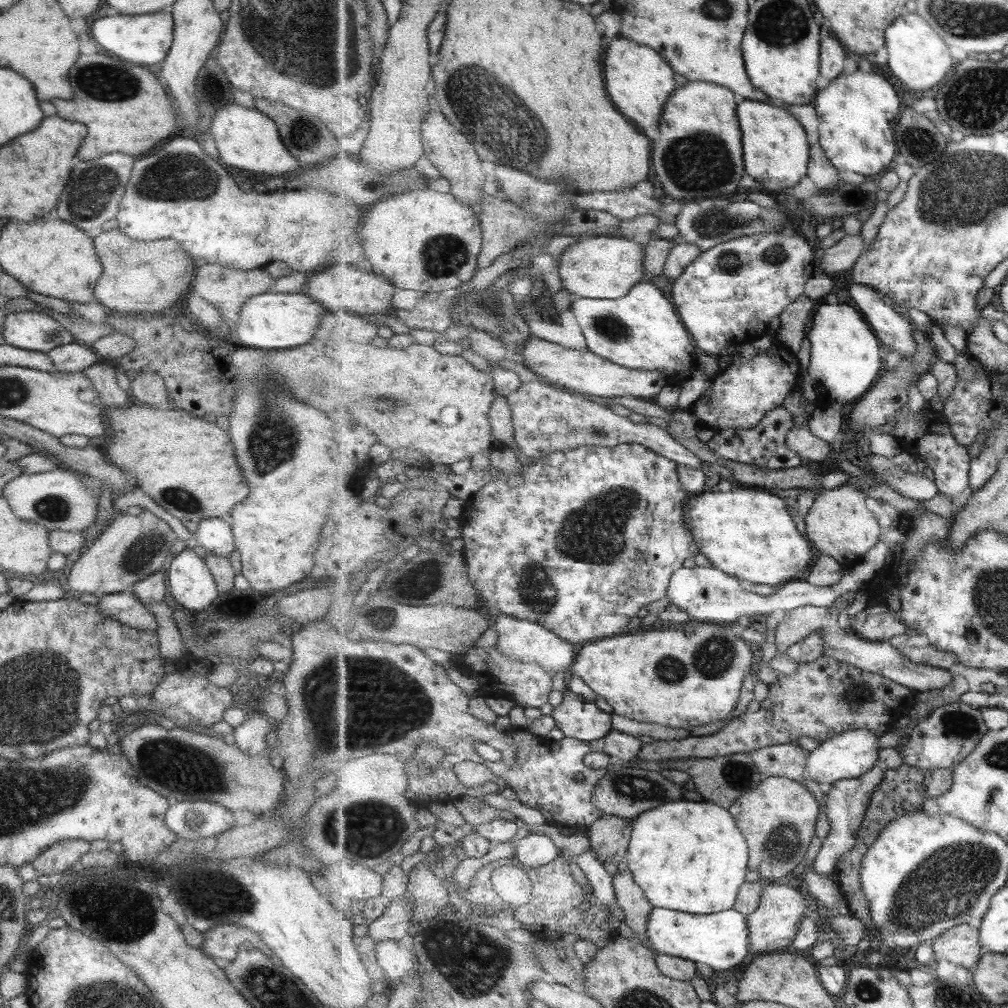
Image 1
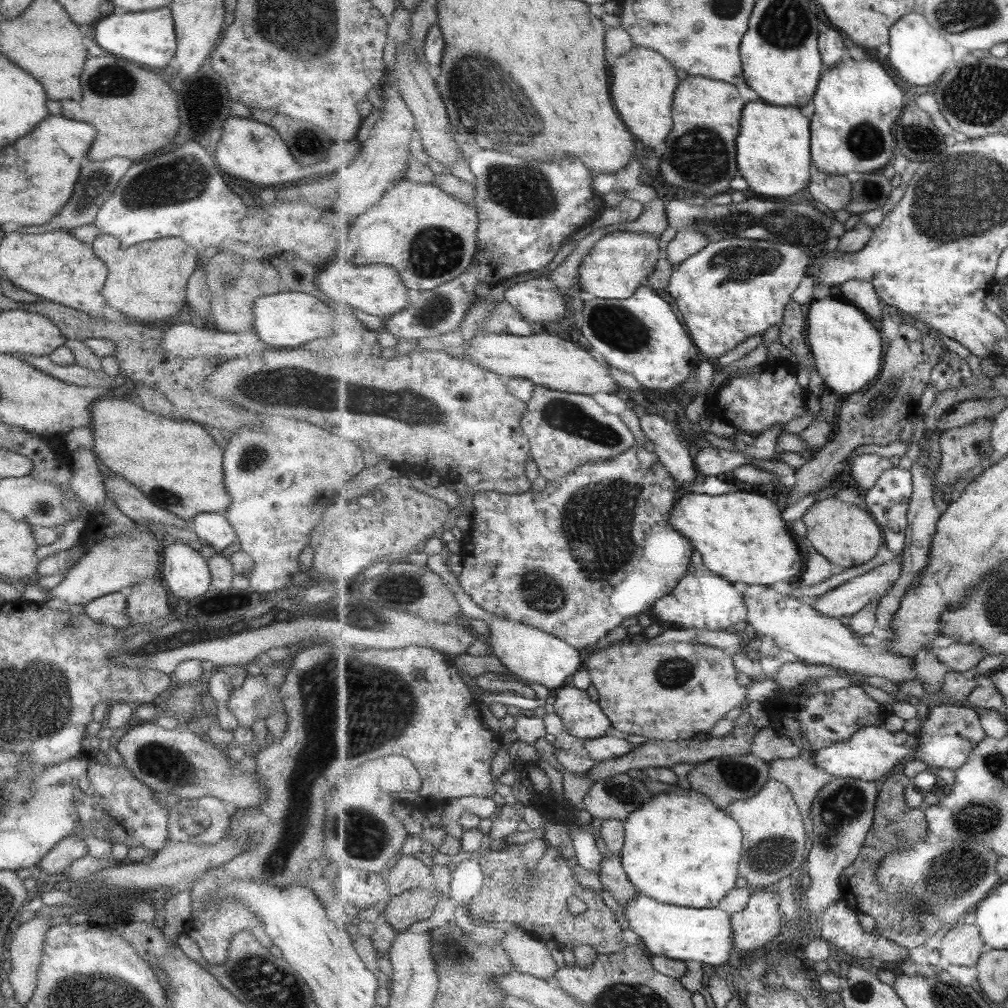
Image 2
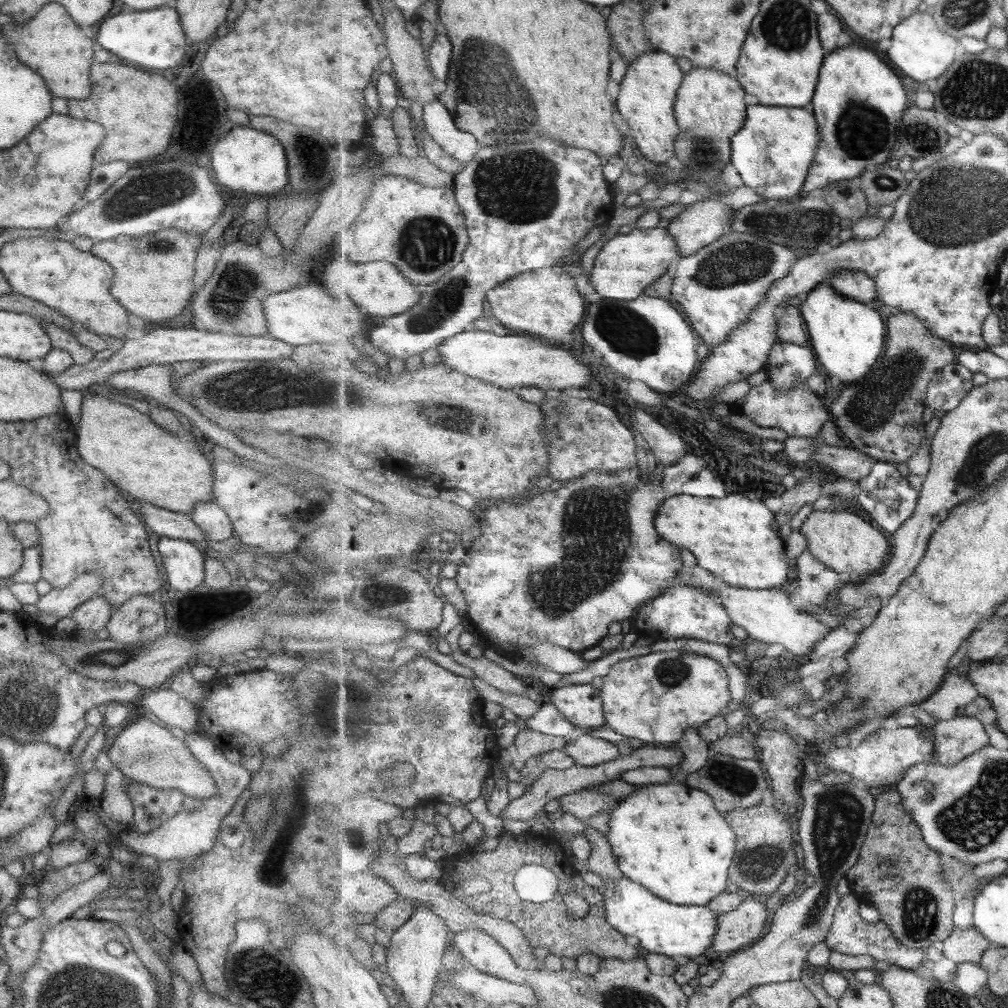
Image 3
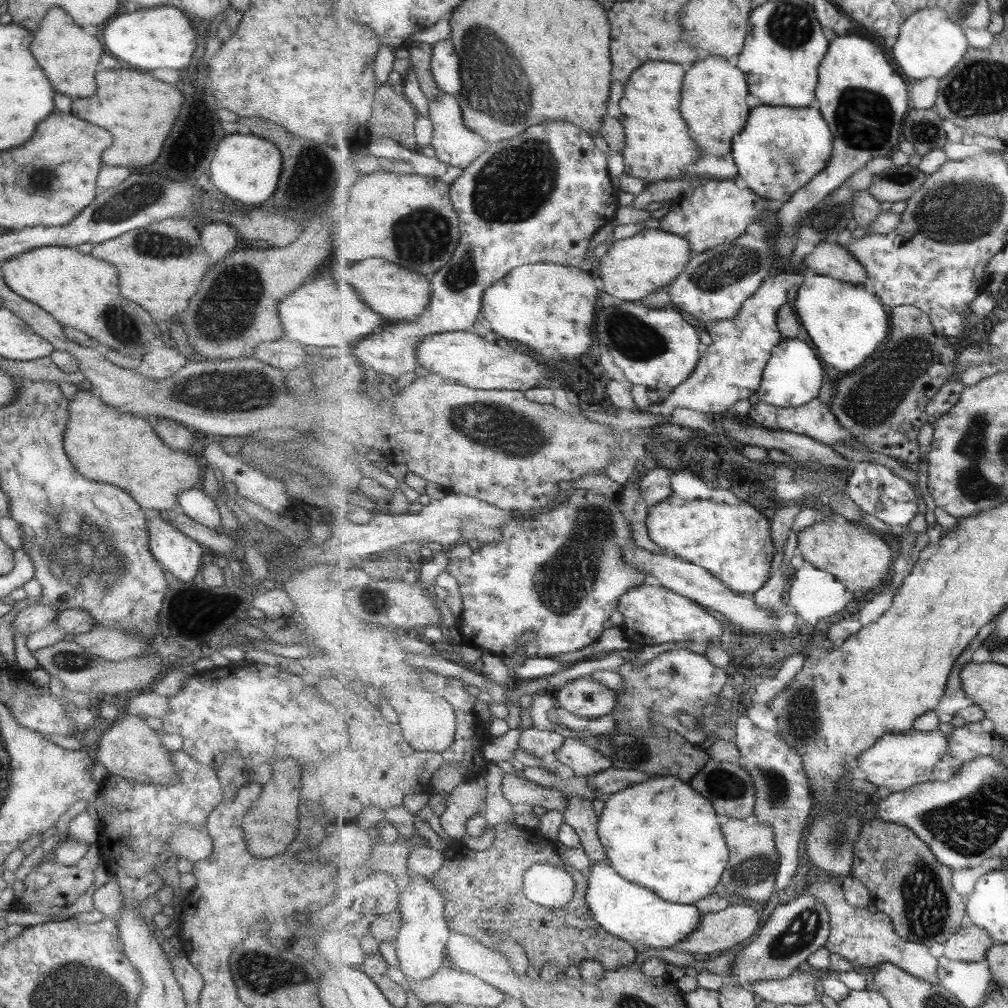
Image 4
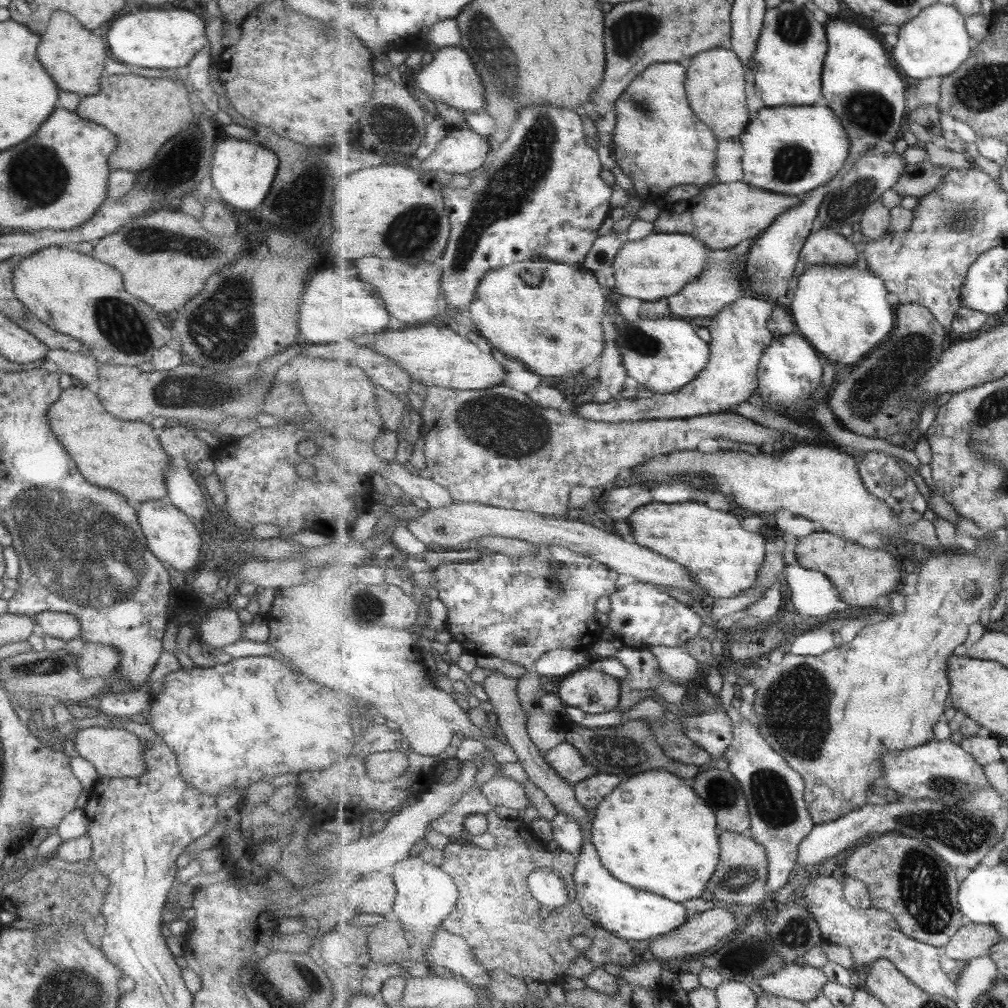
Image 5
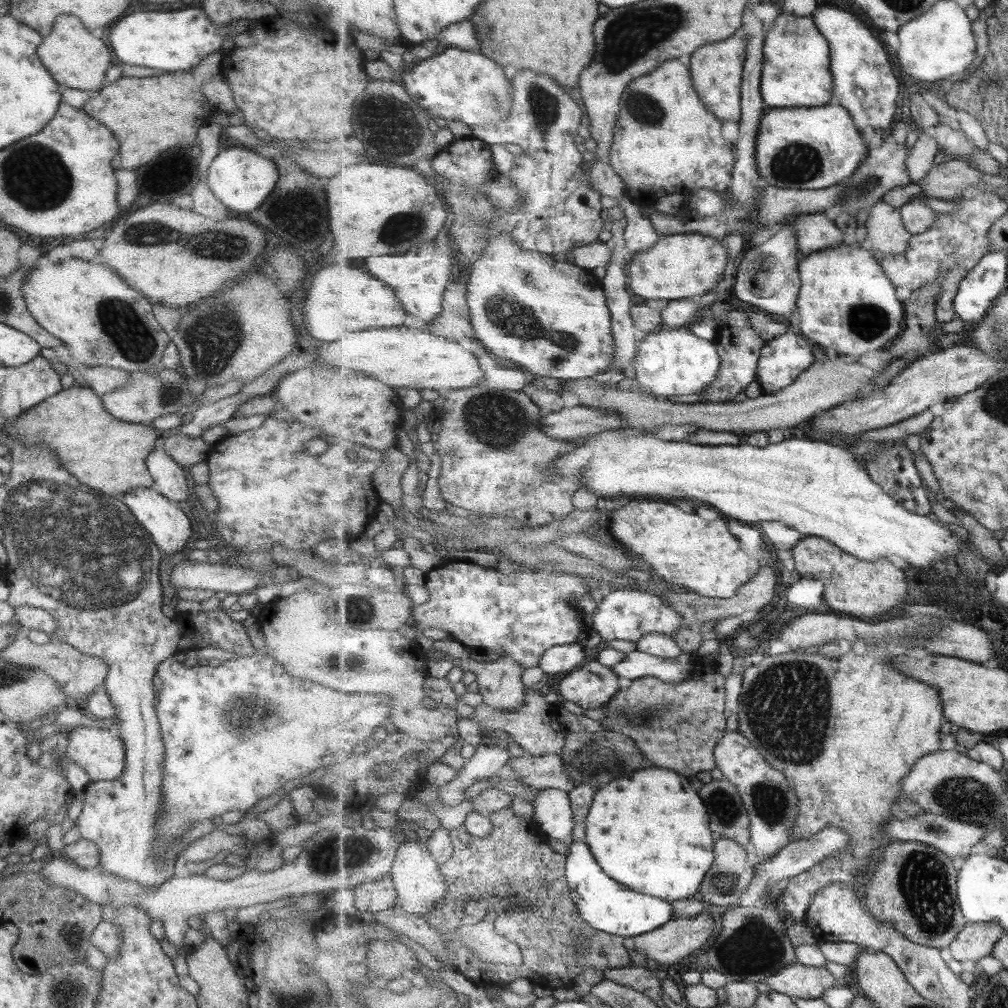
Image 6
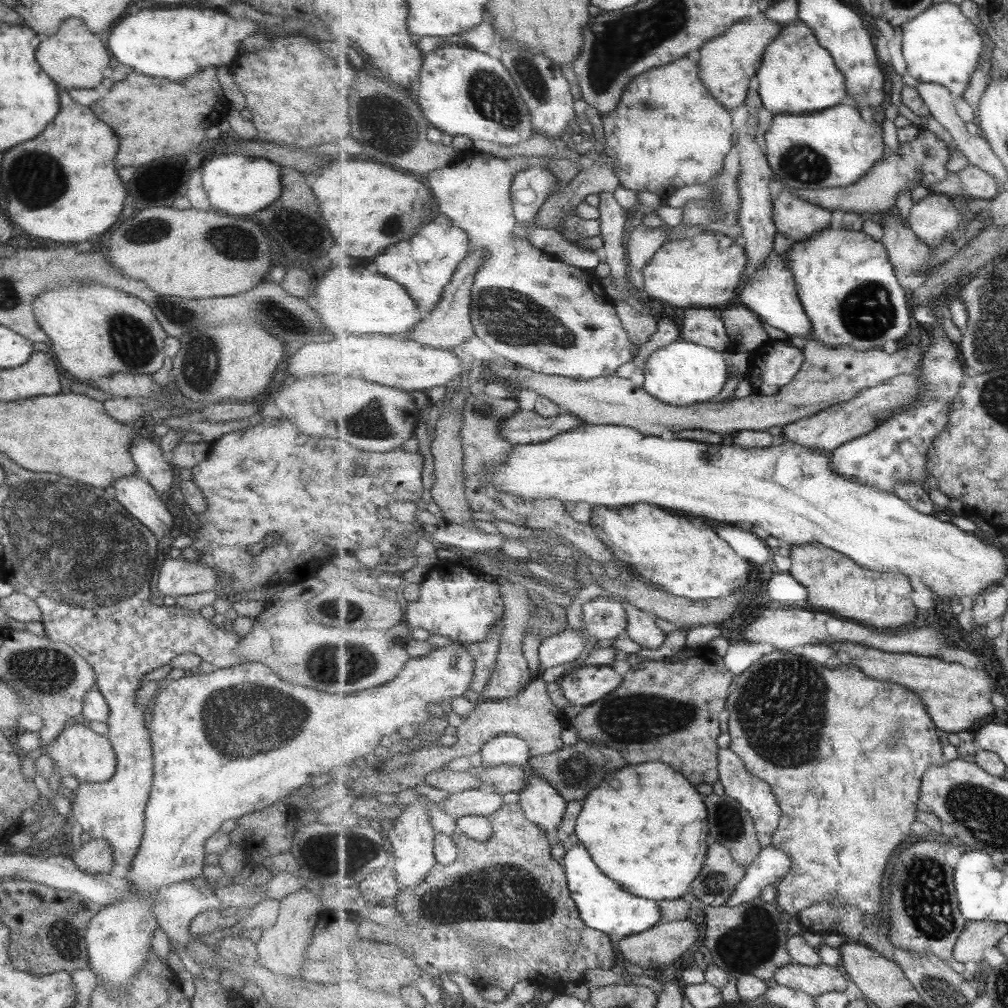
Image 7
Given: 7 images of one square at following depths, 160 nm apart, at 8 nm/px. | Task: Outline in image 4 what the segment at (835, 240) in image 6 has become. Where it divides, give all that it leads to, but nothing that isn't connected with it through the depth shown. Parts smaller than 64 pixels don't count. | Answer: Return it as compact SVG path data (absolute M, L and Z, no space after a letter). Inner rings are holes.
M833 240L816 245L815 249L805 256L803 263L816 275L825 275L860 285L865 285L868 281L865 266L849 249L841 247Z

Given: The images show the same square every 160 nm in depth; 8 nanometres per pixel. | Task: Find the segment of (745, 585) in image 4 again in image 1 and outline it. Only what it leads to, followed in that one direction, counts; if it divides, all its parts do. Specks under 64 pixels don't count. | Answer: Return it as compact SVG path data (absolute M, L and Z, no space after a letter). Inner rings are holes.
M735 490L693 495L684 512L689 530L715 568L755 584L783 586L805 572L813 560L812 543L793 522L787 502L769 492Z

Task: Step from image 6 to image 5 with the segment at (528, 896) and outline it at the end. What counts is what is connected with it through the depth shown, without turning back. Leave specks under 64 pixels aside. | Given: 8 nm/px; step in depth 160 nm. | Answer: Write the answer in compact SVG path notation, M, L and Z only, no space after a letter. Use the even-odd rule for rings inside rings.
M491 809L486 815L490 822L489 832L496 838L496 845L492 849L482 850L472 844L454 842L449 842L444 848L444 861L440 867L452 875L460 890L460 897L453 912L448 914L444 920L442 927L451 934L462 936L467 941L467 945L473 949L479 964L487 971L505 970L509 976L515 976L520 980L531 977L533 981L549 983L557 980L557 976L565 976L565 972L571 968L571 964L583 955L571 946L571 938L575 936L586 936L592 941L591 948L584 955L595 968L603 968L605 964L616 964L625 969L632 968L635 954L633 954L629 942L597 926L585 916L577 898L574 877L578 863L577 856L562 848L557 848L552 852L547 850L545 842L533 833L529 823L519 817L515 819L499 818L499 814L494 809ZM540 868L552 868L553 872L556 872L565 881L568 899L563 906L553 909L535 900L528 880L529 876Z

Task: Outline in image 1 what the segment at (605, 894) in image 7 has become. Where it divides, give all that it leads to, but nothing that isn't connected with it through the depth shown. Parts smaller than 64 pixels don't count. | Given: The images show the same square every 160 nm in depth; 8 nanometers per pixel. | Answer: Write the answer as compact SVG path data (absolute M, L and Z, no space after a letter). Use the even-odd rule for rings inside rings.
M654 907L649 915L646 936L649 947L657 954L707 964L713 970L733 968L748 961L745 956L752 954L748 919L736 908L706 915Z

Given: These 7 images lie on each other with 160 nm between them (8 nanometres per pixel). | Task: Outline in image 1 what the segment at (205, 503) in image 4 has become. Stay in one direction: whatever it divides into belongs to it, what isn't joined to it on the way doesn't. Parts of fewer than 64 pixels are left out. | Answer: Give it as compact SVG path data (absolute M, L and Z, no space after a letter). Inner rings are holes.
M215 517L202 519L193 533L198 546L214 555L229 557L230 552L235 550L230 526Z

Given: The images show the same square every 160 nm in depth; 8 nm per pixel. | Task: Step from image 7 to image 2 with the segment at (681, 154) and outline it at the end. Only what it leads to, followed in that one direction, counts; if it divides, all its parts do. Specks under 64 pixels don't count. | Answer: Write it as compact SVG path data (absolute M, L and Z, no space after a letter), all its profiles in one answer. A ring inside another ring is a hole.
M633 47L631 52L621 56L613 70L613 100L621 118L633 130L633 134L645 145L663 150L663 144L673 130L674 98L680 85L677 68L663 54L646 47Z

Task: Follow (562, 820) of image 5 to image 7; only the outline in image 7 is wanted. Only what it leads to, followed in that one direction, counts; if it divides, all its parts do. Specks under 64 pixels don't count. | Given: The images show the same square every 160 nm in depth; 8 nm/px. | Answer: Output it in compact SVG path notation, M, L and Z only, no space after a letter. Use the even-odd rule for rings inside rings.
M533 775L528 780L528 785L519 793L519 797L526 817L540 824L553 837L568 805L558 790L543 777Z

